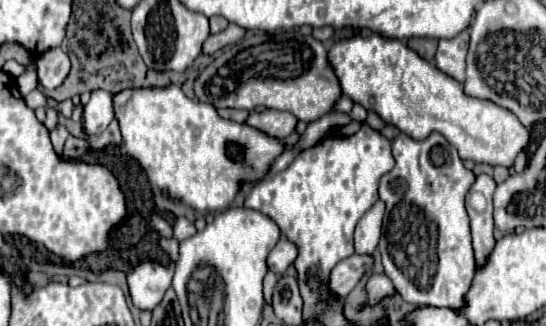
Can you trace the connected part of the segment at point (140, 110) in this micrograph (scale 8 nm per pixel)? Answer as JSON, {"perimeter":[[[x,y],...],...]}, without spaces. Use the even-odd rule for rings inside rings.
{"perimeter":[[[175,85],[123,89],[113,95],[113,109],[115,109],[115,119],[121,127],[125,151],[139,161],[139,165],[149,177],[149,183],[153,187],[159,187],[169,197],[181,199],[187,207],[195,211],[225,211],[235,199],[239,185],[243,181],[263,179],[269,165],[283,151],[283,145],[277,139],[245,123],[233,123],[233,121],[221,119],[215,107],[189,99]]]}

